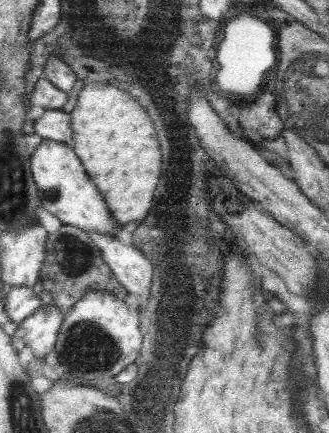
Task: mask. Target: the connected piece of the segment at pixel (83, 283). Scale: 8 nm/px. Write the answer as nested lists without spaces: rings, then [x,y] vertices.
[[[62,224],[58,230],[47,234],[46,254],[38,272],[42,289],[50,294],[51,303],[64,317],[82,295],[88,291],[106,291],[118,300],[126,298],[127,292],[120,288],[109,269],[99,256],[98,249],[92,245],[88,235],[80,229]]]

